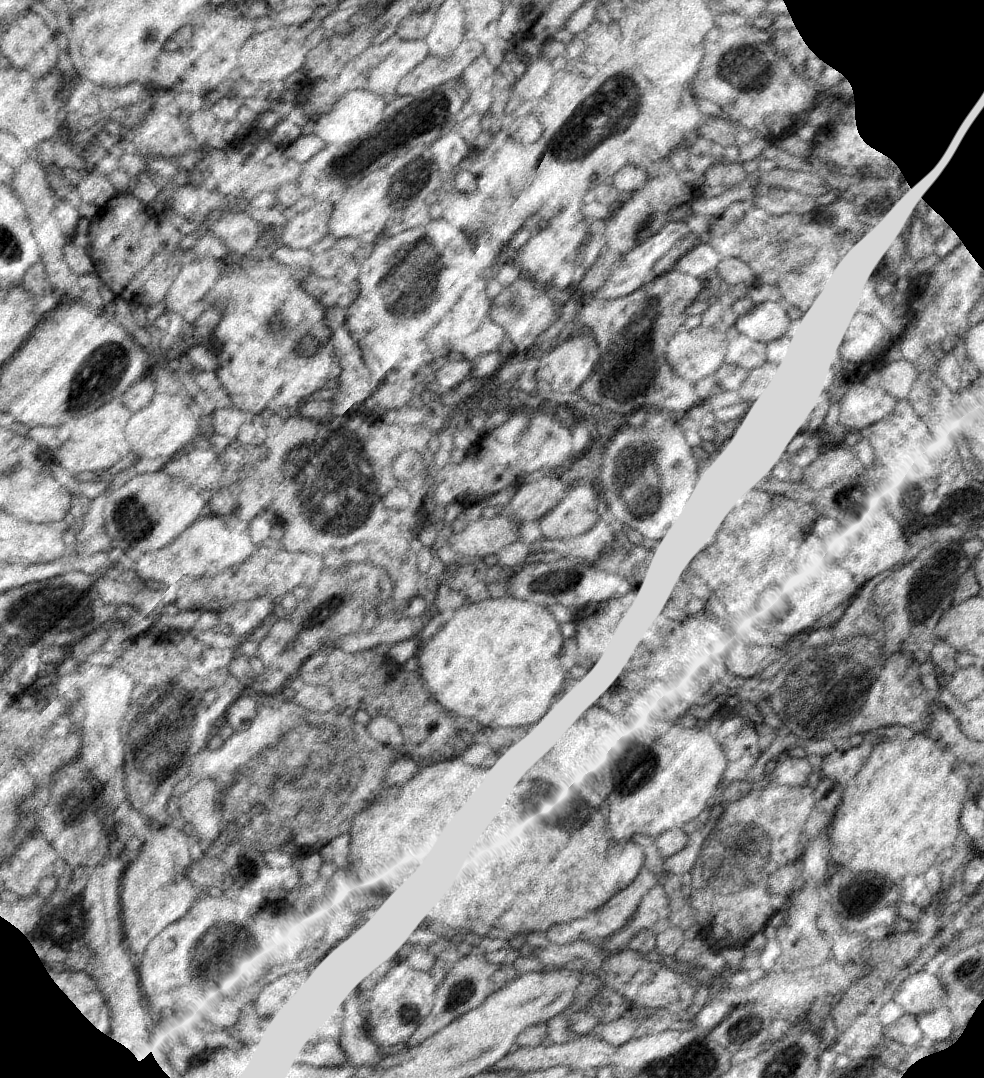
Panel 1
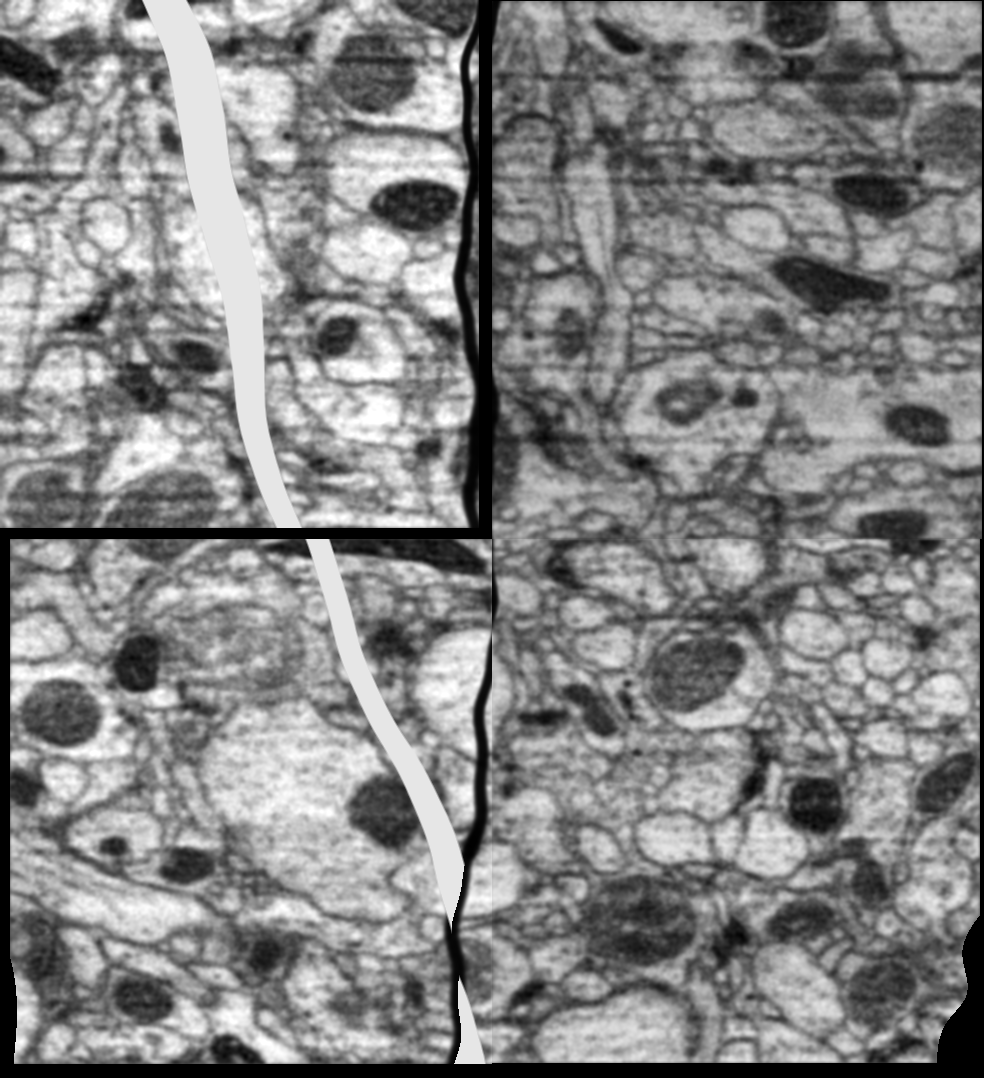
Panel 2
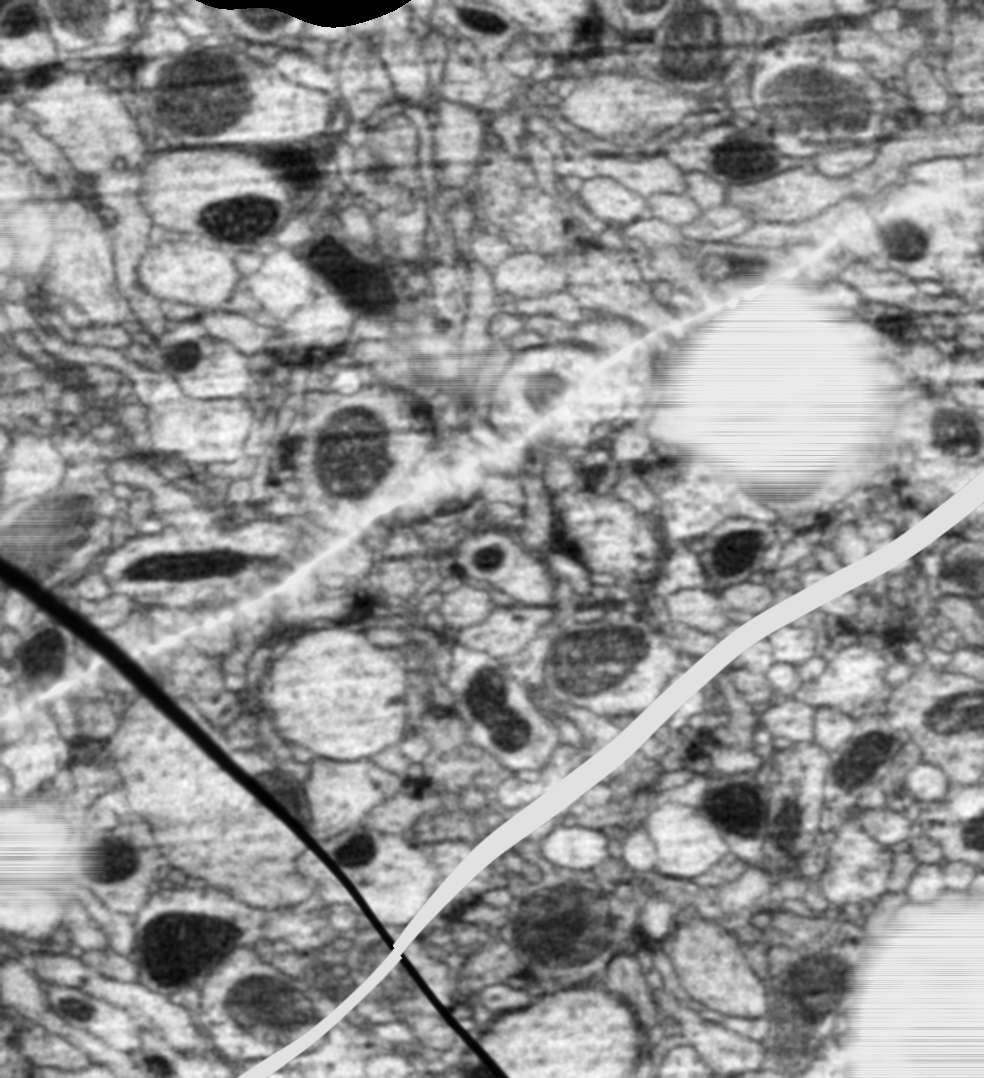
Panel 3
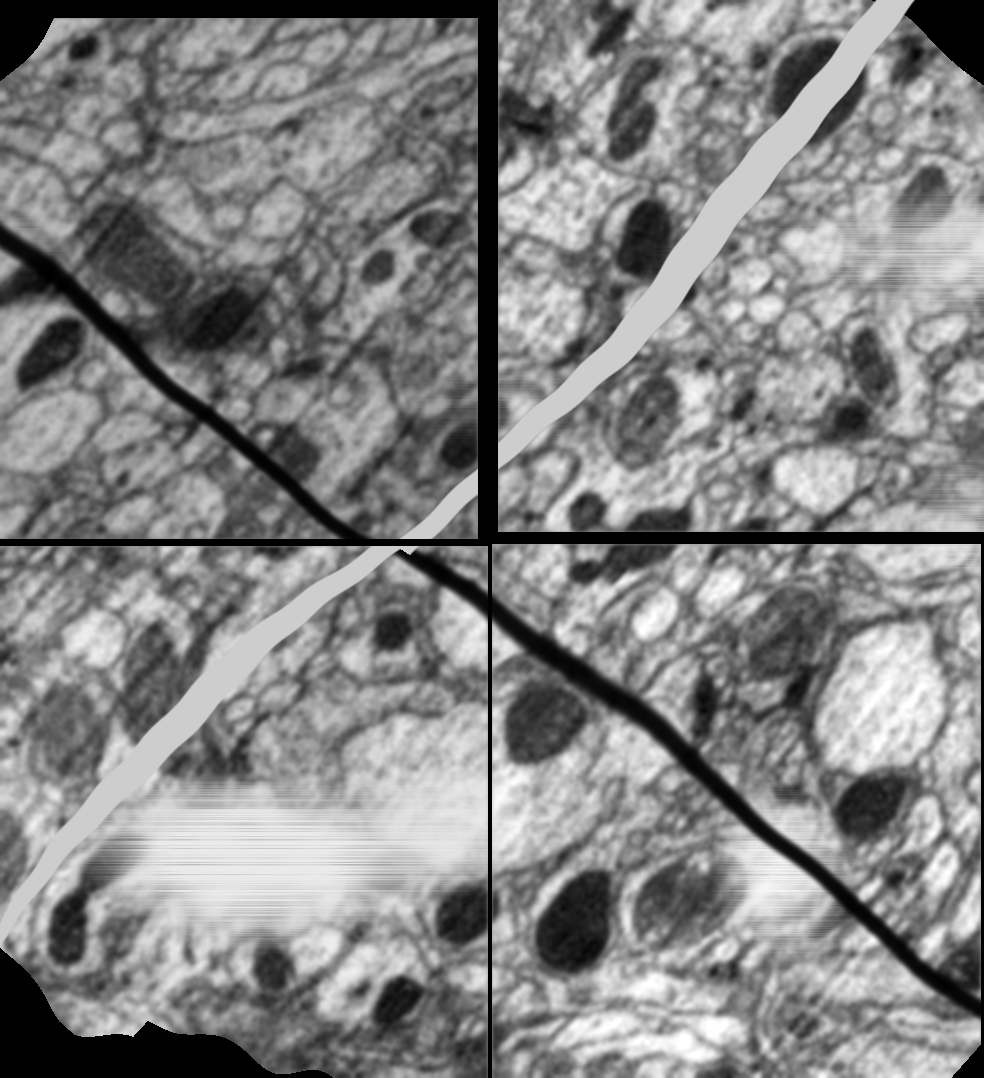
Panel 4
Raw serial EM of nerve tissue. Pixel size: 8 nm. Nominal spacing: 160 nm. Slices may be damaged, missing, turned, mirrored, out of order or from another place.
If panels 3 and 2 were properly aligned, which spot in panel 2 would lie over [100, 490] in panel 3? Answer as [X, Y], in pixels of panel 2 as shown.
[221, 467]

